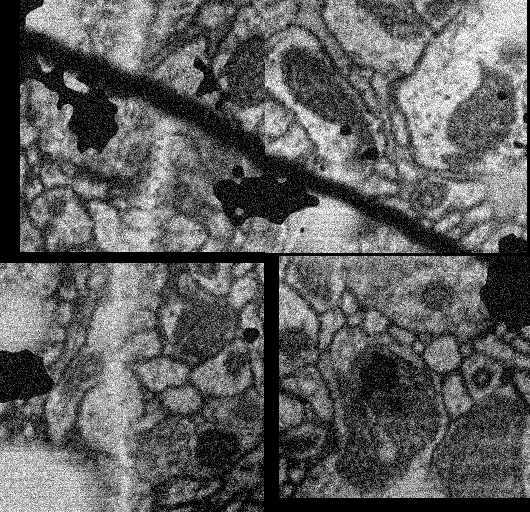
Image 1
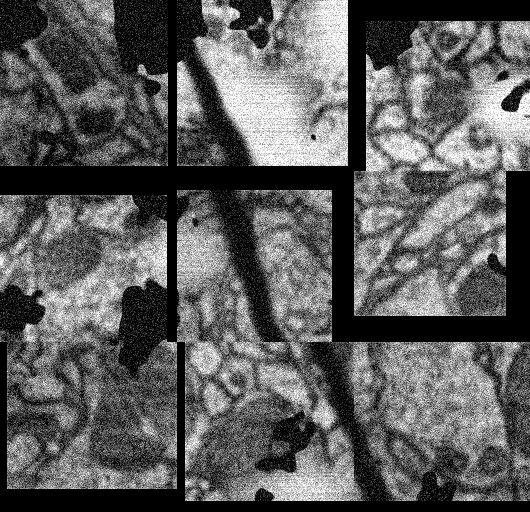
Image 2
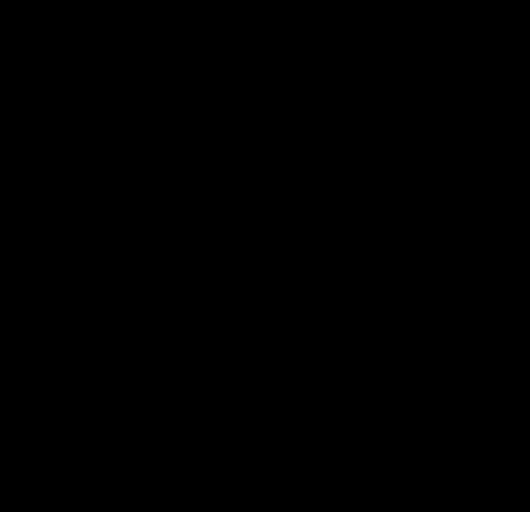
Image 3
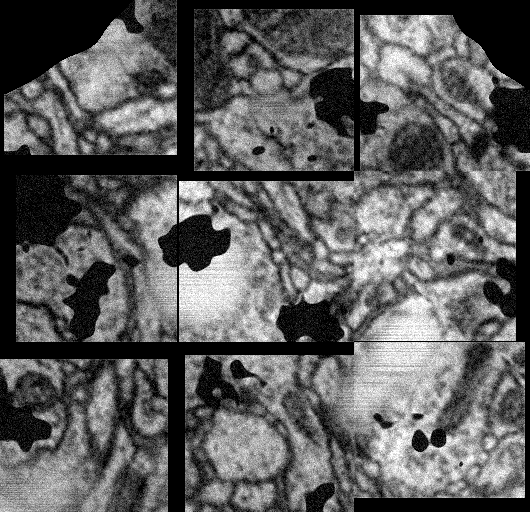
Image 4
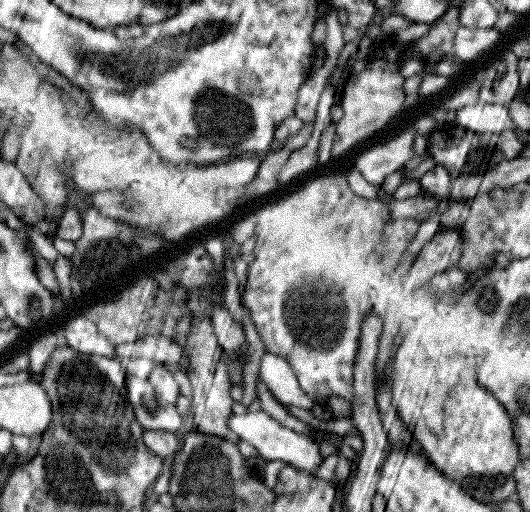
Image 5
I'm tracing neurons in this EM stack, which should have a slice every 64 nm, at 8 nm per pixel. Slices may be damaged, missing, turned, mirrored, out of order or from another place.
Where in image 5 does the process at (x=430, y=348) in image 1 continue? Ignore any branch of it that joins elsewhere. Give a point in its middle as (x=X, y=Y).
(x=162, y=381)

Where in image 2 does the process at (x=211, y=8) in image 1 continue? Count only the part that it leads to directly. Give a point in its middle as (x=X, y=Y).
(x=405, y=263)

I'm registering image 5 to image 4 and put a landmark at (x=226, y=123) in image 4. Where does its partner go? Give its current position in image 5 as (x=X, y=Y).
(x=221, y=411)

